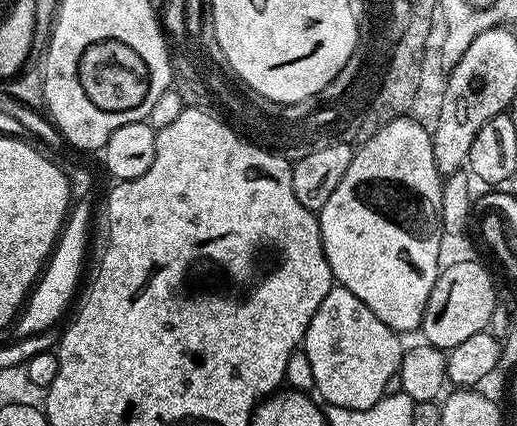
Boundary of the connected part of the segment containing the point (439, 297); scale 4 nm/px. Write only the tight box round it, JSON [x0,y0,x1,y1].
[420,260,500,351]

